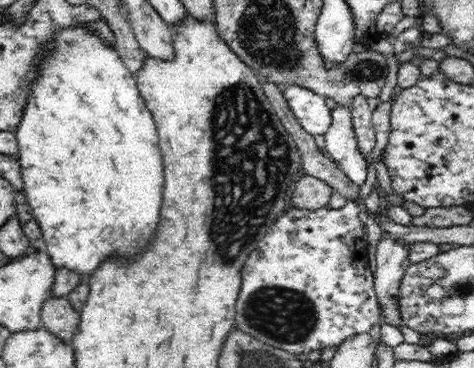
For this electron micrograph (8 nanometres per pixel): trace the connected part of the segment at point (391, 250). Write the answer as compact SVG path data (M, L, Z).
M386 231L381 233L375 256L374 287L382 322L398 327L404 323L397 306L399 287L410 263L410 256L403 243Z

